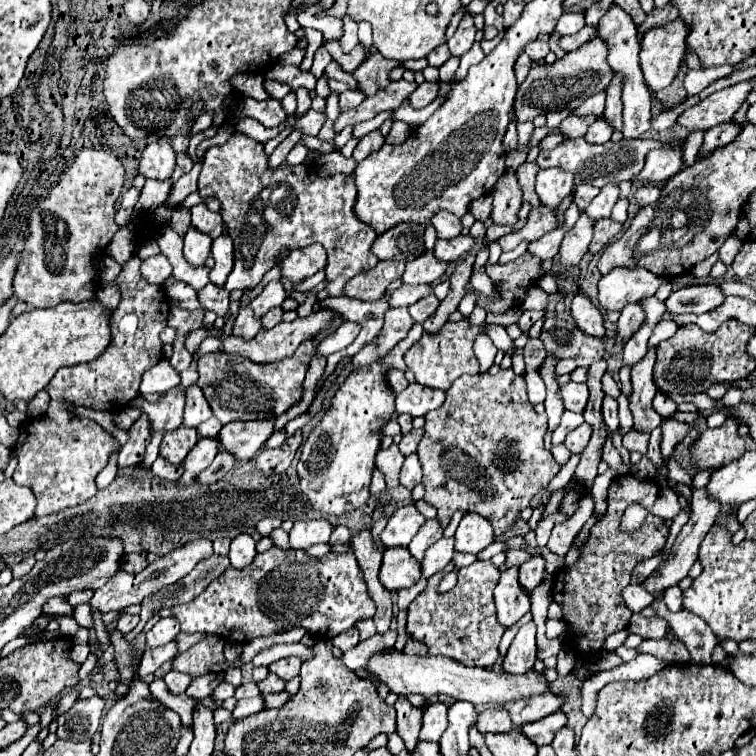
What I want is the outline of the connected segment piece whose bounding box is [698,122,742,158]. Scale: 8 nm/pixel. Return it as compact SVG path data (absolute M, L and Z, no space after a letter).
M728 122L728 124L718 124L712 126L706 134L704 134L704 144L698 152L698 158L704 158L708 154L712 154L718 148L724 148L726 144L730 144L738 134L740 134L742 126L738 126L736 122Z

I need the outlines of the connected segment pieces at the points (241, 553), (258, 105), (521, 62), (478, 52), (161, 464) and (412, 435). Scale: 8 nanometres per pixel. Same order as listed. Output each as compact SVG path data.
M250 534L236 536L232 540L232 544L230 544L230 554L228 554L230 564L234 568L246 568L246 566L250 566L254 556L256 556L256 548L254 546L256 546L256 542L252 540Z
M244 98L240 102L240 106L234 110L234 116L236 118L244 118L244 116L250 116L250 118L256 118L260 124L264 124L266 128L272 128L272 126L280 126L282 122L286 122L286 112L282 110L280 102L270 98L266 102L258 102L258 100L252 100L252 98Z
M522 52L522 54L520 54L520 58L518 58L518 62L516 62L516 66L514 66L514 70L516 70L516 78L518 78L518 82L520 82L520 84L526 80L526 76L528 76L530 68L532 68L532 60L528 58L528 54L526 54L526 52Z
M474 42L474 46L462 56L460 68L458 68L458 72L456 72L456 78L462 80L462 78L466 76L466 72L468 72L468 68L474 66L474 64L478 64L482 58L484 58L484 52L482 52L482 48L480 48L480 42Z
M160 456L154 462L154 474L158 474L164 480L178 480L184 474L184 464L172 464Z
M420 428L420 430L412 430L412 432L408 432L408 434L404 434L402 436L402 440L400 440L400 452L404 454L404 456L410 456L412 452L416 452L416 448L418 448L418 442L420 442L420 438L422 438L422 434L424 434L424 430Z

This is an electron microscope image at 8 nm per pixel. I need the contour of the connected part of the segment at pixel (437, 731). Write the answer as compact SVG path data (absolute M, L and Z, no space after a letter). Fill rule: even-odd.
M434 702L424 708L424 718L422 718L422 730L420 730L420 740L430 740L436 742L440 740L444 728L448 728L448 718L446 718L448 708L440 702Z

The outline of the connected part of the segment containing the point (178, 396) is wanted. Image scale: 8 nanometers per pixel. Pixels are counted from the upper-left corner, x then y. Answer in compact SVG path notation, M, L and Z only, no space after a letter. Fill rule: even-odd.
M172 388L160 396L158 402L150 404L142 398L136 398L128 403L129 406L139 407L148 414L154 424L154 432L172 432L182 426L184 412L184 392L180 388Z

